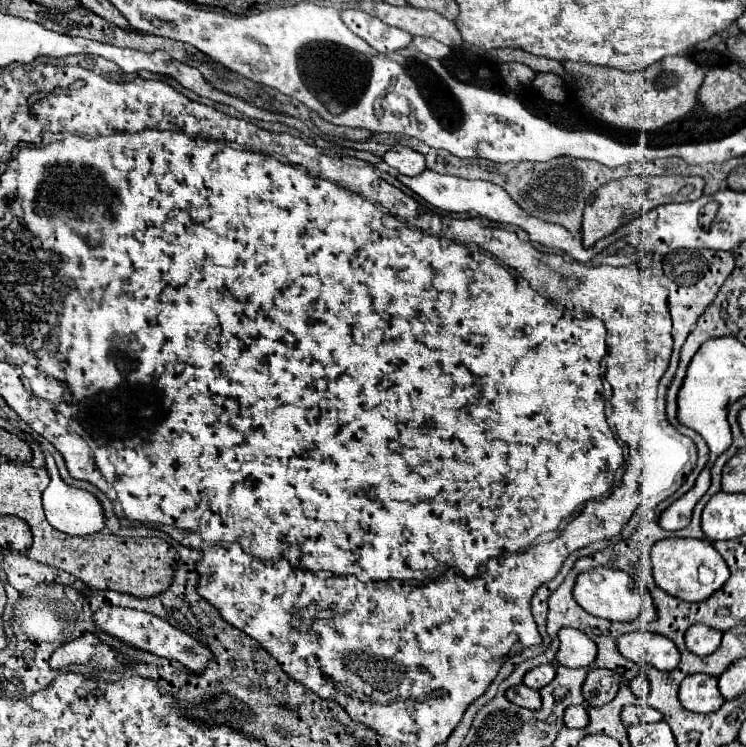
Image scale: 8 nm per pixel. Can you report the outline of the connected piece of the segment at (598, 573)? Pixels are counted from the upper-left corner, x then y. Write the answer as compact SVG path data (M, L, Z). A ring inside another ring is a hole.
M598 566L592 570L582 572L576 578L574 584L574 600L592 616L598 618L608 618L608 620L616 620L616 622L630 622L636 620L644 608L644 600L642 594L638 592L634 580L622 572L622 570L612 570L606 566Z

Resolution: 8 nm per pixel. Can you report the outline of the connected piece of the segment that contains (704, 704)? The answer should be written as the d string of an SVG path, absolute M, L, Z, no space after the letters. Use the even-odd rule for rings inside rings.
M708 674L686 676L680 684L678 700L690 712L716 712L724 702L718 692L718 680Z

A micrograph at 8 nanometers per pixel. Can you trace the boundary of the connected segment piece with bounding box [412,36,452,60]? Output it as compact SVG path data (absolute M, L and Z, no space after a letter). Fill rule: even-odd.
M414 36L414 46L422 52L422 54L426 54L426 56L430 56L430 58L436 58L436 60L442 60L444 56L448 56L452 50L446 46L446 44L442 44L442 42L436 42L434 38L422 38L422 36Z

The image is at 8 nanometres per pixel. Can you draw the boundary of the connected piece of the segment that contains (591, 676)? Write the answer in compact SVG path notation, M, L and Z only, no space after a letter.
M594 668L586 676L586 682L582 686L582 696L588 706L604 706L610 700L614 700L620 684L622 684L620 674L608 668Z

